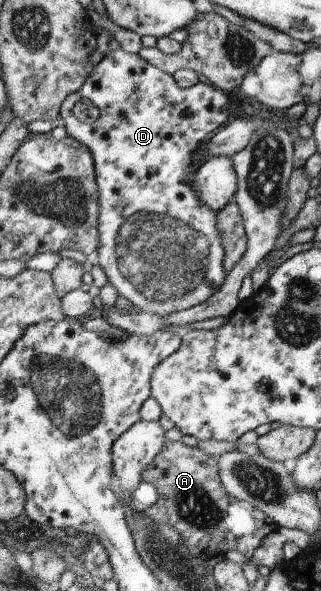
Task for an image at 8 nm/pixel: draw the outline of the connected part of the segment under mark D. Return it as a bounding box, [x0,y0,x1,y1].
[60,49,230,315]

